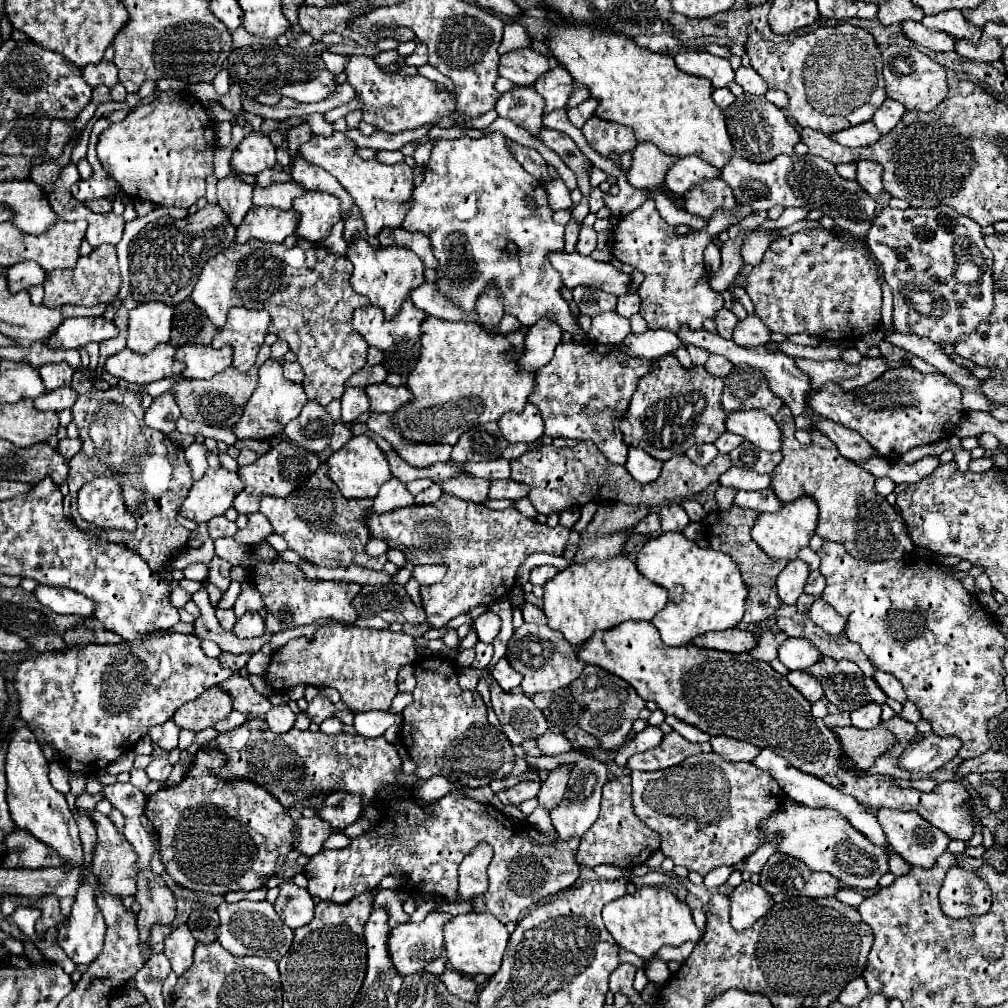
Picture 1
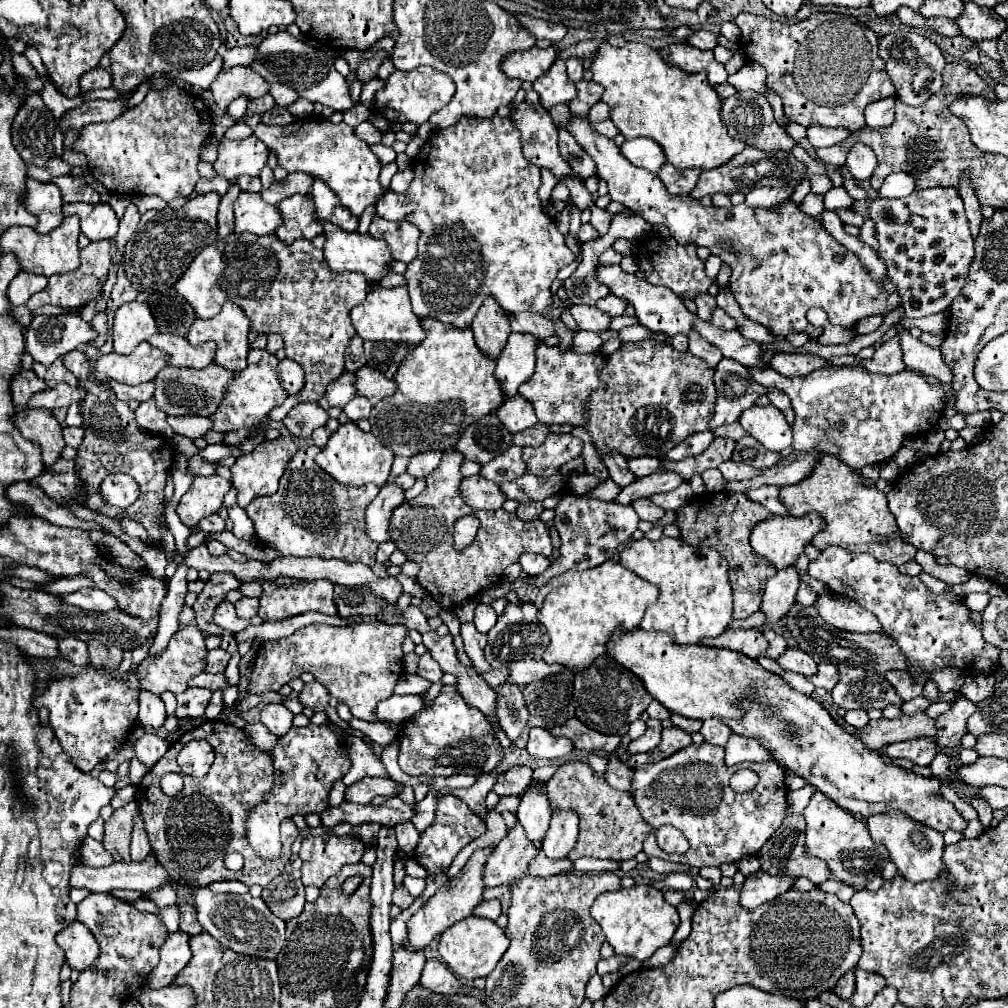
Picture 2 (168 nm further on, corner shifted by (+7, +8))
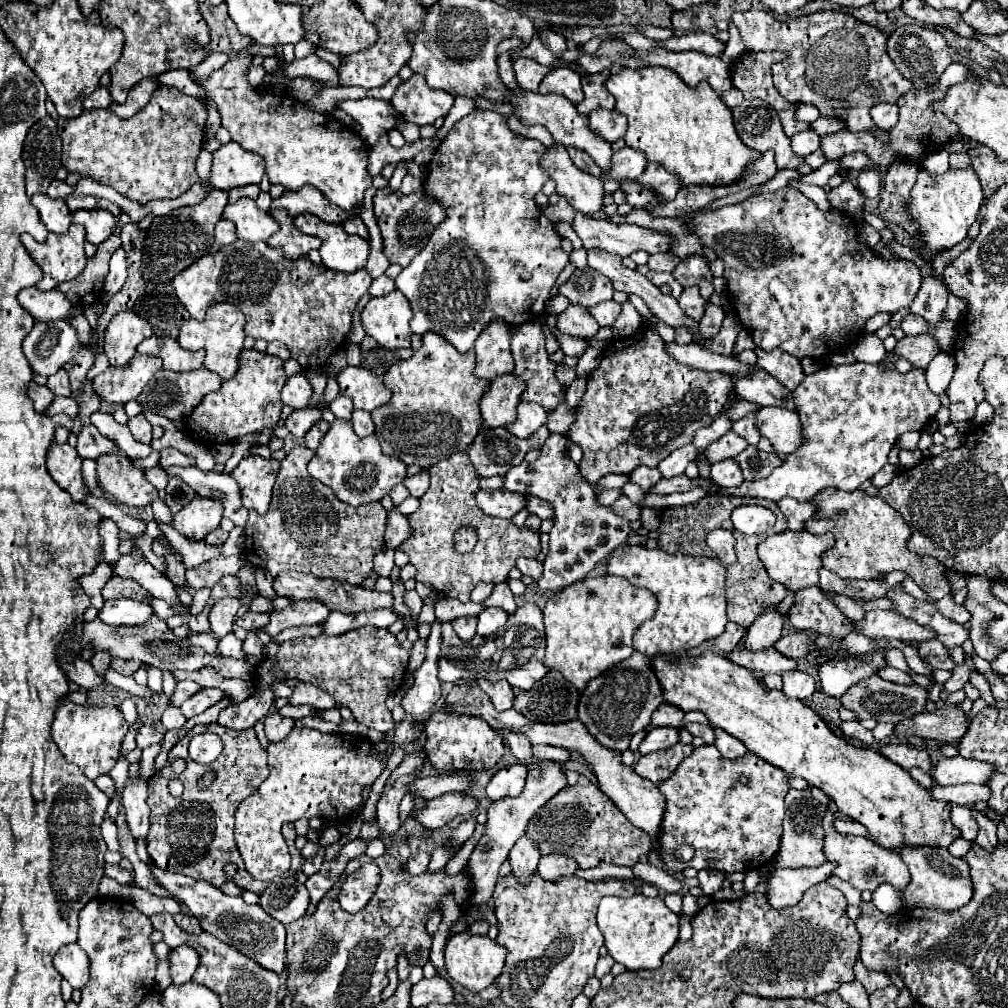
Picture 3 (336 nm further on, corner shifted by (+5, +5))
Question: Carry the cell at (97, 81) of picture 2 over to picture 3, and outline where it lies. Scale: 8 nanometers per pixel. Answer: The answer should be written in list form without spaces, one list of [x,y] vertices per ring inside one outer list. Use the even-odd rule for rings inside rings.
[[[98,87],[90,97],[86,97],[84,103],[84,111],[92,111],[92,109],[106,109],[110,107],[112,97],[108,93],[108,87]]]

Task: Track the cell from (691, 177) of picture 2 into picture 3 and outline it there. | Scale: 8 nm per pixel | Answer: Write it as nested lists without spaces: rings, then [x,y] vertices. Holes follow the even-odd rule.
[[[648,163],[644,173],[636,179],[642,187],[652,189],[654,193],[662,195],[664,199],[674,199],[678,189],[680,189],[680,181],[678,177],[674,177],[672,173],[664,171],[660,163]]]

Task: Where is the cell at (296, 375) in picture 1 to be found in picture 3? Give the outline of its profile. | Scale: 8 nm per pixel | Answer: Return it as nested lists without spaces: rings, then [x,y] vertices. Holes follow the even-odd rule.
[[[294,375],[288,379],[288,383],[282,389],[282,401],[284,405],[292,409],[308,409],[312,399],[312,385],[304,375]]]

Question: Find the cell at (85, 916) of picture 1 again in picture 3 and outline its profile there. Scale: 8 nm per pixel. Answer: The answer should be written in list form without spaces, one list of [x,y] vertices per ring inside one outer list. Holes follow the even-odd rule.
[[[76,943],[66,945],[56,953],[54,967],[72,985],[72,989],[82,989],[88,983],[90,963],[86,953],[82,953],[82,949]]]

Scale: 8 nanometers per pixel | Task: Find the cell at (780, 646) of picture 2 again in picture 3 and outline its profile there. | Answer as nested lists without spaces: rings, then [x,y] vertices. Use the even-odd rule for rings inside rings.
[[[792,631],[790,635],[780,637],[778,643],[774,645],[774,649],[780,651],[782,655],[790,657],[790,659],[800,661],[800,659],[808,657],[808,653],[812,651],[812,639],[804,631]]]

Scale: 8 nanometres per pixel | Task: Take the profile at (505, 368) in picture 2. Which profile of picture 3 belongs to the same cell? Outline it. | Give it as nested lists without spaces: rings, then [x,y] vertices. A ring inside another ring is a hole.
[[[514,373],[506,377],[498,377],[490,383],[490,389],[484,393],[480,401],[482,423],[486,429],[506,427],[516,417],[516,405],[520,403],[522,381],[514,377]]]

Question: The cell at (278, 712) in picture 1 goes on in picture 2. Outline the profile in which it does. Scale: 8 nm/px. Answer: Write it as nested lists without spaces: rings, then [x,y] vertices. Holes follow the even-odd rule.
[[[266,704],[262,708],[260,722],[276,736],[284,736],[292,726],[294,714],[284,704]]]

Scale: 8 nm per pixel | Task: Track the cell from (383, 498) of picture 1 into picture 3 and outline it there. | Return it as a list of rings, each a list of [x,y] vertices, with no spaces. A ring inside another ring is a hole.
[[[392,509],[392,511],[388,513],[388,521],[386,521],[386,535],[384,535],[386,547],[398,549],[408,537],[410,537],[408,519],[406,519],[404,515],[400,515],[398,511]]]

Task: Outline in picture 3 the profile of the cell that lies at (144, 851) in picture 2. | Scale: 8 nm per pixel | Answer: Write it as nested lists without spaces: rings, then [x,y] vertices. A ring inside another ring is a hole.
[[[140,763],[130,765],[128,781],[122,791],[122,805],[134,837],[146,837],[150,827],[150,809],[146,803],[146,779],[140,777]]]

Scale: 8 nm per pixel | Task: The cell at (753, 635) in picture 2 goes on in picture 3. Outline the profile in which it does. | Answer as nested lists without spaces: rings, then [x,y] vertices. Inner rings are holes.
[[[734,649],[732,653],[728,653],[728,659],[740,667],[746,667],[752,671],[762,671],[762,673],[784,675],[786,671],[796,669],[796,661],[778,653],[776,649],[770,649],[766,653],[746,653],[746,649]]]

